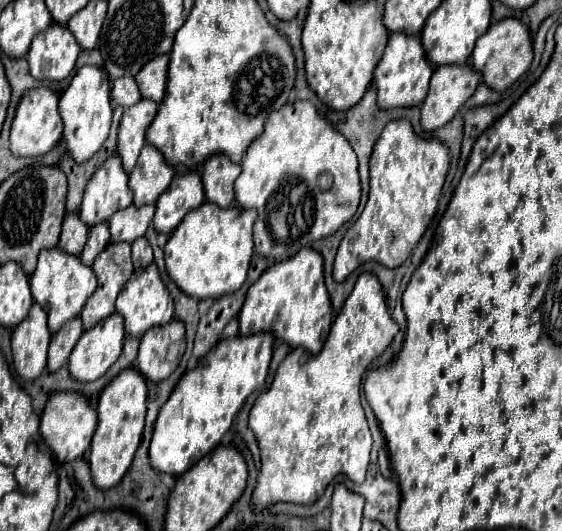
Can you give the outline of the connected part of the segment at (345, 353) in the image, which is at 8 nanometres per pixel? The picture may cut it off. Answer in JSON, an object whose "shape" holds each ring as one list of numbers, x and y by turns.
{"shape":[[362,273,342,311,334,319,324,349,318,355,310,355,306,349,292,349,286,355,274,375,270,389,260,393,254,401,248,419,250,429,258,437,262,453,262,471,258,475,252,499,256,503,256,511,276,501,310,505,324,493,328,483,338,473,346,473,354,483,364,481,372,437,364,417,364,409,360,405,360,383,368,365,390,347,396,333,398,327,388,313,380,281,374,273]]}

